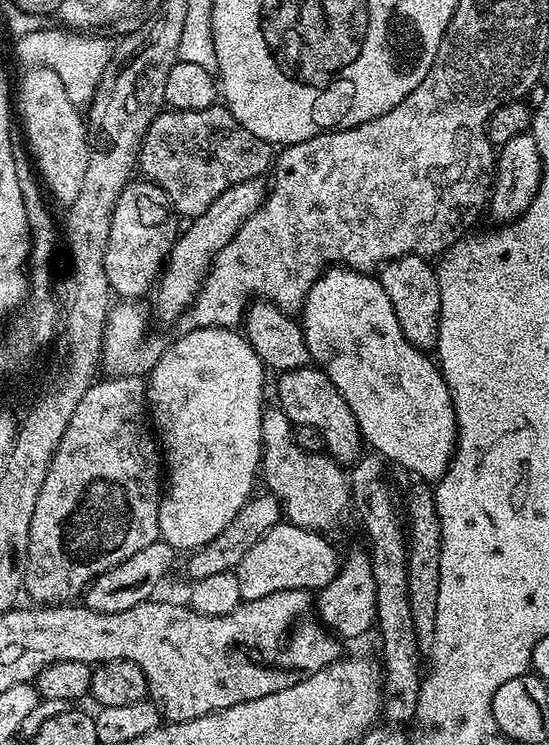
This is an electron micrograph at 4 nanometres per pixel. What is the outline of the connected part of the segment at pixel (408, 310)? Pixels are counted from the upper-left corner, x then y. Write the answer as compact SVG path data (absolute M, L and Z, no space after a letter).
M393 256L378 272L382 290L386 290L386 298L394 306L398 326L402 326L402 334L421 350L435 349L440 333L440 287L436 268L428 264L431 263L422 256Z

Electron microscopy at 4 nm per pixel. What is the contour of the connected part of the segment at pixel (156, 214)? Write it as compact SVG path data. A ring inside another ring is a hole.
M132 178L117 196L109 224L109 242L105 250L105 274L111 291L120 298L140 298L148 287L157 283L168 254L178 239L178 228L172 225L174 209L168 195L147 178Z

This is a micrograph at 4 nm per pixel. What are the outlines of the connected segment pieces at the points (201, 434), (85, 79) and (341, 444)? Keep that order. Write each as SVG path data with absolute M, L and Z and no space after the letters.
M196 326L193 332L178 337L161 354L160 361L153 366L152 381L149 379L146 384L146 404L150 409L150 420L158 433L163 455L166 457L167 488L163 493L160 509L158 510L158 526L160 527L160 539L165 540L170 547L177 550L183 550L183 548L199 550L203 548L231 522L231 519L242 510L244 504L253 495L254 489L252 489L252 486L255 480L258 480L258 471L262 466L262 445L264 442L262 418L266 407L266 401L264 401L264 375L266 375L264 364L258 358L256 351L250 346L247 336L239 331L219 326Z
M64 26L49 28L27 33L15 39L14 54L18 58L31 58L36 66L45 66L49 71L58 74L61 83L67 90L69 99L77 99L78 94L90 98L96 90L97 82L104 73L107 57L97 46L94 36L73 31Z
M316 366L295 368L289 372L279 373L276 384L278 407L284 411L286 418L293 425L312 427L320 436L323 451L341 466L351 466L365 451L364 436L358 422L346 402L346 398L330 382L330 378Z

